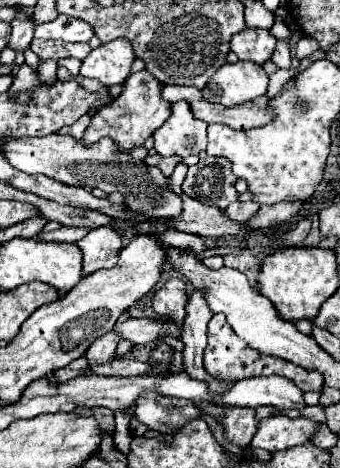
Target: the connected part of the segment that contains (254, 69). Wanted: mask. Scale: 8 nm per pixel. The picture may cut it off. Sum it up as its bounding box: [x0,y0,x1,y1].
[202,62,268,106]

